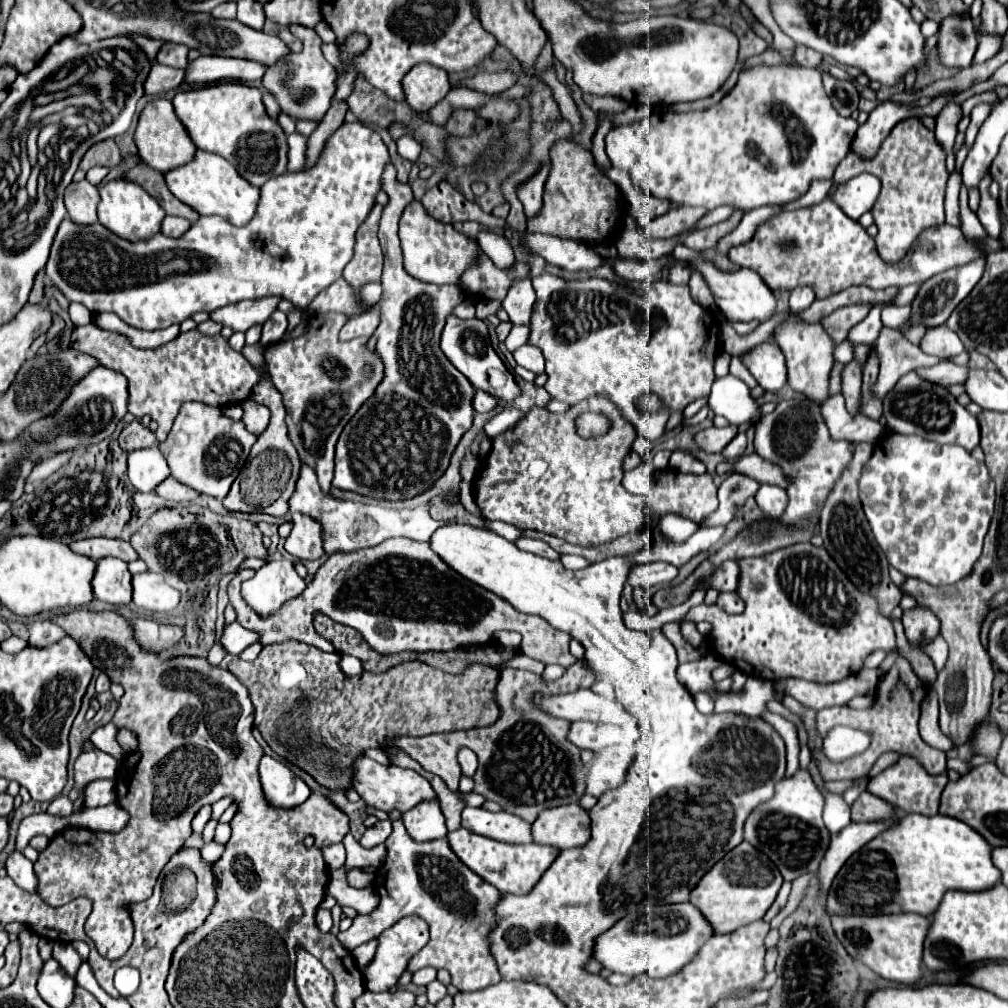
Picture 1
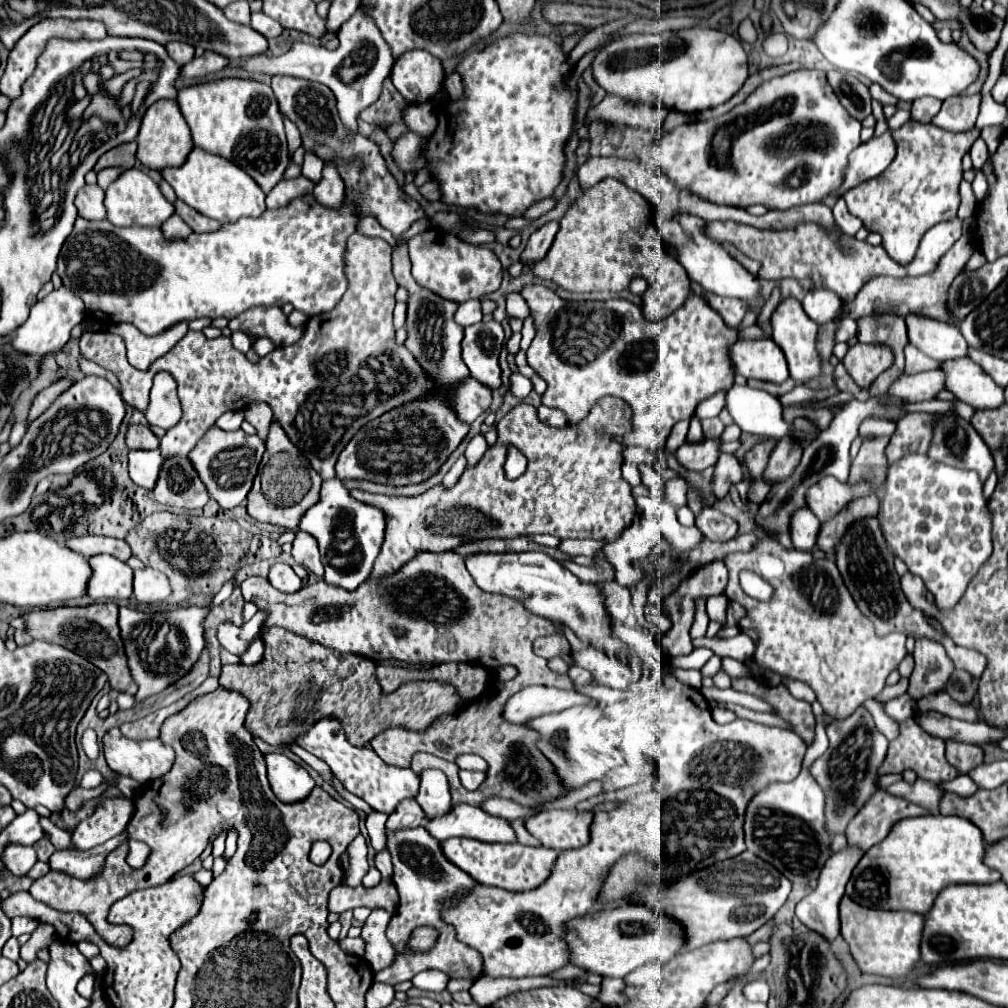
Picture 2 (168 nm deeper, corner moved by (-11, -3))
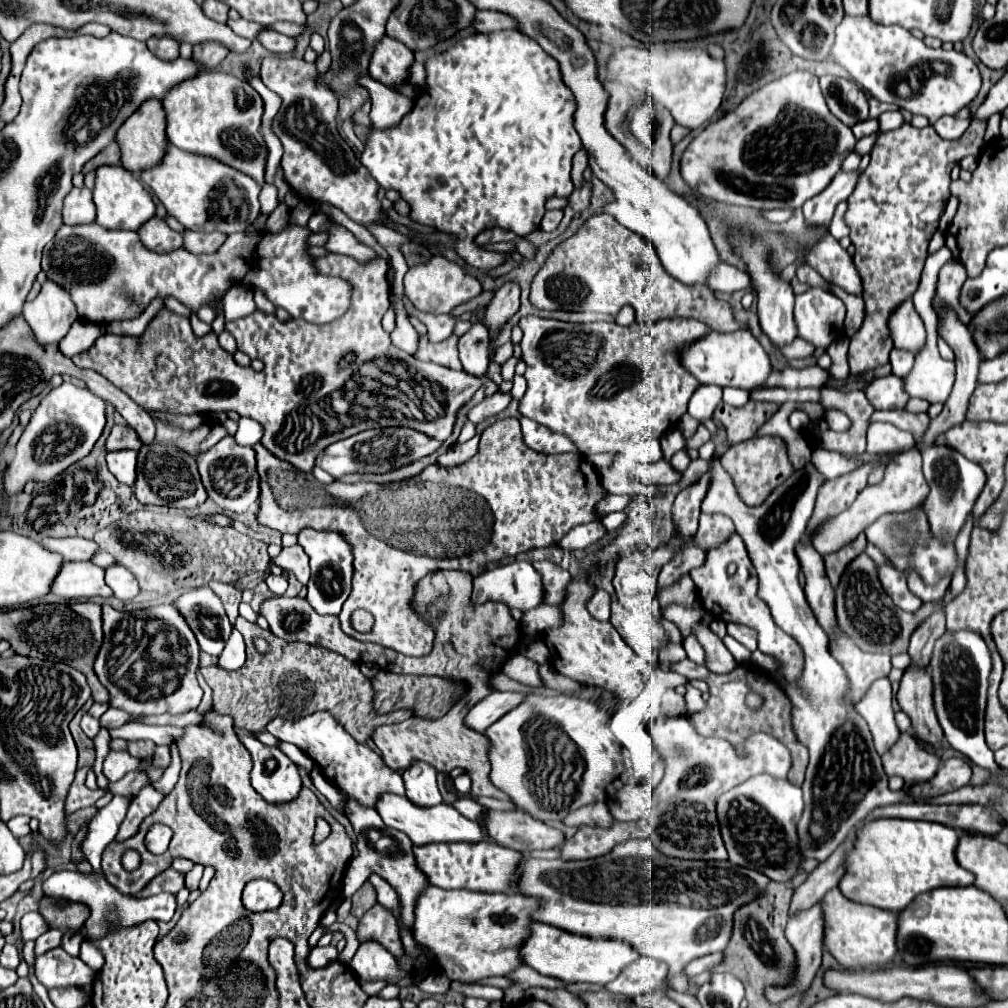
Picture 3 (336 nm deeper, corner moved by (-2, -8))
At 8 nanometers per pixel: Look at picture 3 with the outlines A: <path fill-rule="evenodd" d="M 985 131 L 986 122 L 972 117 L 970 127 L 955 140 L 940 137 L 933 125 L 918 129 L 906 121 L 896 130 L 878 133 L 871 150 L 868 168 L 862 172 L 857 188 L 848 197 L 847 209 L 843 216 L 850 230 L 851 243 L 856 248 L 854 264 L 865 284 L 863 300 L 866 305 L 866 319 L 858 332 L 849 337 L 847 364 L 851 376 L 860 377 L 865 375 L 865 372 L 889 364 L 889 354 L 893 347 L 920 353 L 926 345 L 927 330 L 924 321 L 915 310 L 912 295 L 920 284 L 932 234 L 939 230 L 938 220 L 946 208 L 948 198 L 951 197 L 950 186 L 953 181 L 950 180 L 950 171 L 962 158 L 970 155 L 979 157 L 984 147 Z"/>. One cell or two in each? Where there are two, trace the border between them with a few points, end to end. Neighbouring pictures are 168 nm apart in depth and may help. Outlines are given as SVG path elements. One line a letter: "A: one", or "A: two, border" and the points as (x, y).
A: two, border (911, 299), (902, 301), (889, 316), (889, 332), (894, 346)

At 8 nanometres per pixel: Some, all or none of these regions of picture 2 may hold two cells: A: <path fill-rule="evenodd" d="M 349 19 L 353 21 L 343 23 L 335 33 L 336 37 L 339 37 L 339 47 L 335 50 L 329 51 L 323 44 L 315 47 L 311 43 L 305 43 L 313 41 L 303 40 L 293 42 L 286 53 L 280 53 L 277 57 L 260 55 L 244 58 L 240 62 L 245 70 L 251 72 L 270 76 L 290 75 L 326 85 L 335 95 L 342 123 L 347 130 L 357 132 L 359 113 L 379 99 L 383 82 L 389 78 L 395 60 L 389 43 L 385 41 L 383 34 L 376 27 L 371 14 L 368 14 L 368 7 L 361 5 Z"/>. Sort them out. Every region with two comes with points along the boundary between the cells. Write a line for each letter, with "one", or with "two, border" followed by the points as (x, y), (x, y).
A: one

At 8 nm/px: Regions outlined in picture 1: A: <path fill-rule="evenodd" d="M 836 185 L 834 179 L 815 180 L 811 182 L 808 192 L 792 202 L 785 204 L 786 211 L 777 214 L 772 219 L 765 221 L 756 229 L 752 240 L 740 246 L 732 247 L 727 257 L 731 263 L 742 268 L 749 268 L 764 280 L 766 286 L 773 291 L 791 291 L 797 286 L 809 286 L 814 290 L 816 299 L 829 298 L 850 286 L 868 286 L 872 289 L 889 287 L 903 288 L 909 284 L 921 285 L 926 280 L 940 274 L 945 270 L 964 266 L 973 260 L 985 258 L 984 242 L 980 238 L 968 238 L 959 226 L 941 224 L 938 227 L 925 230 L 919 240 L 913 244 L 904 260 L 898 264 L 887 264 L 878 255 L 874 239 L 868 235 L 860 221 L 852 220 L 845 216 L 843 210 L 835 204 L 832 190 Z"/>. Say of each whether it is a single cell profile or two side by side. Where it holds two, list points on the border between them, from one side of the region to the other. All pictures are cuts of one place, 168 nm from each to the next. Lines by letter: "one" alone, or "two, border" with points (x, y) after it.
A: two, border (831, 194), (828, 194), (821, 201), (812, 205), (786, 210)

